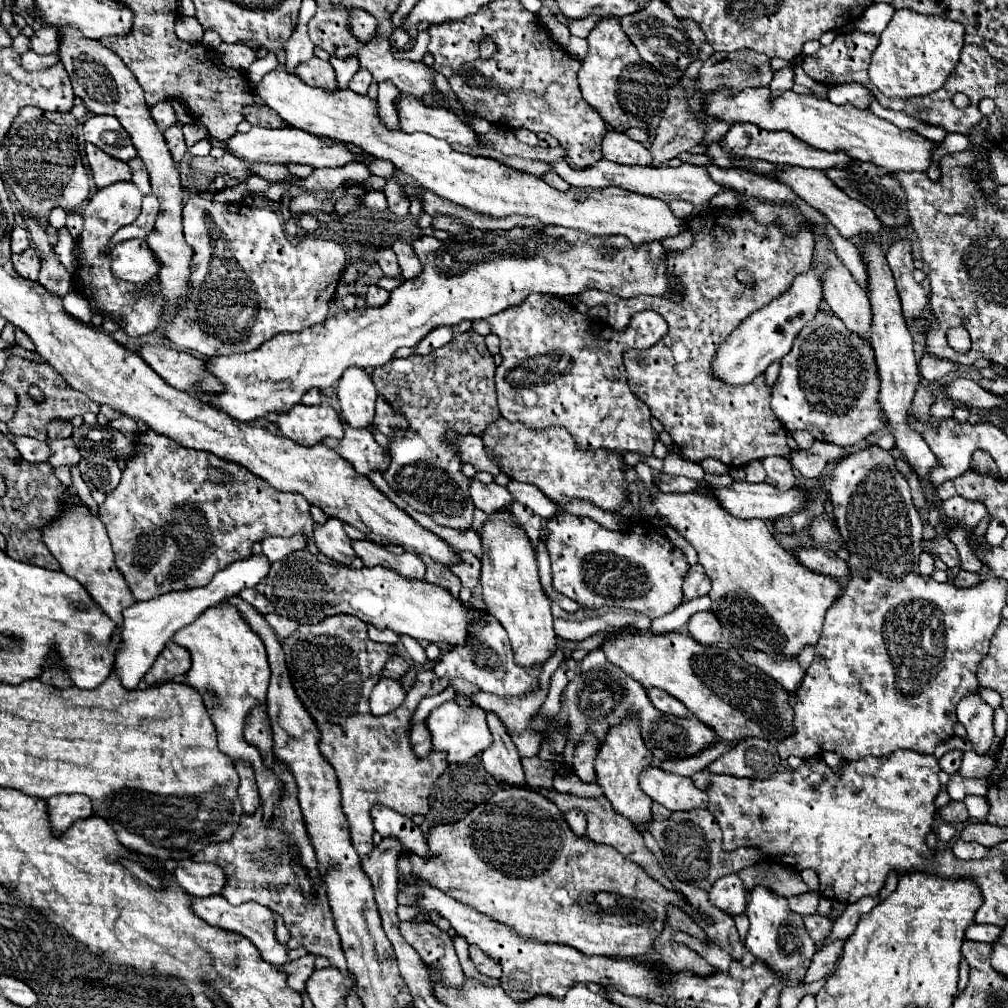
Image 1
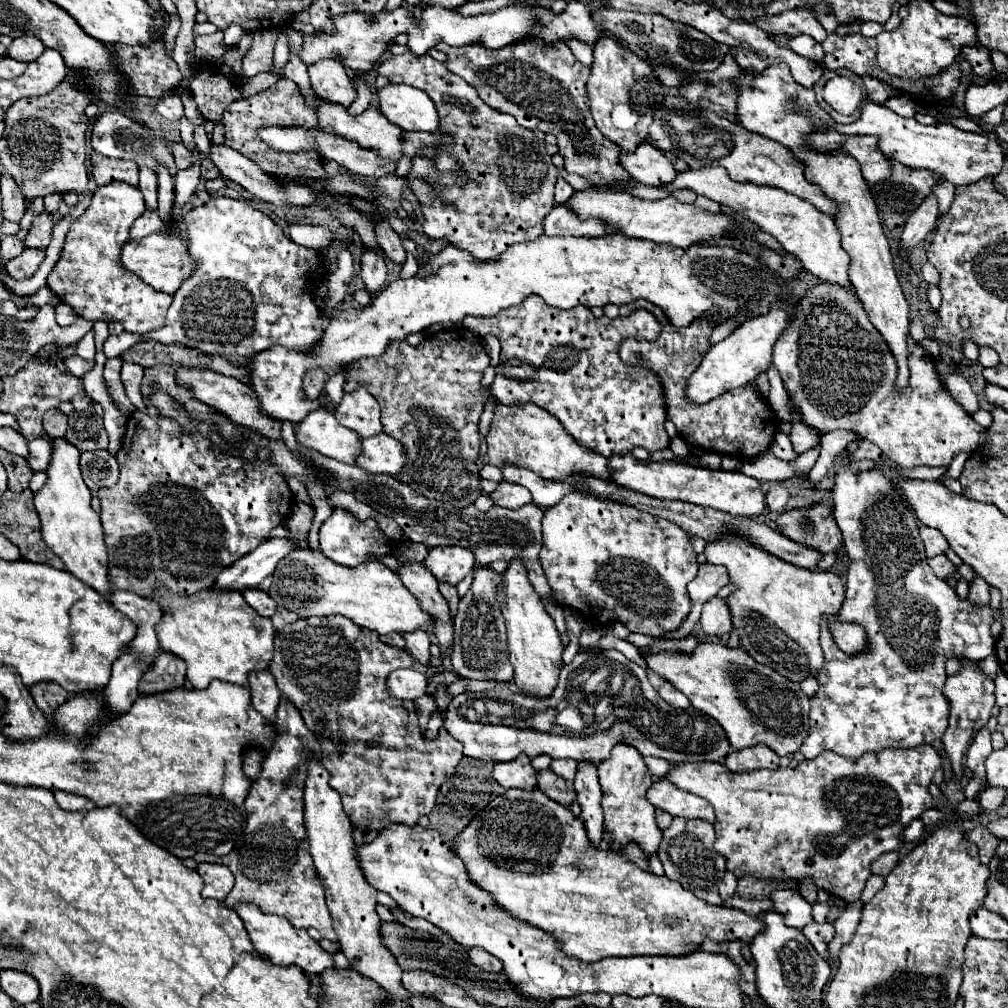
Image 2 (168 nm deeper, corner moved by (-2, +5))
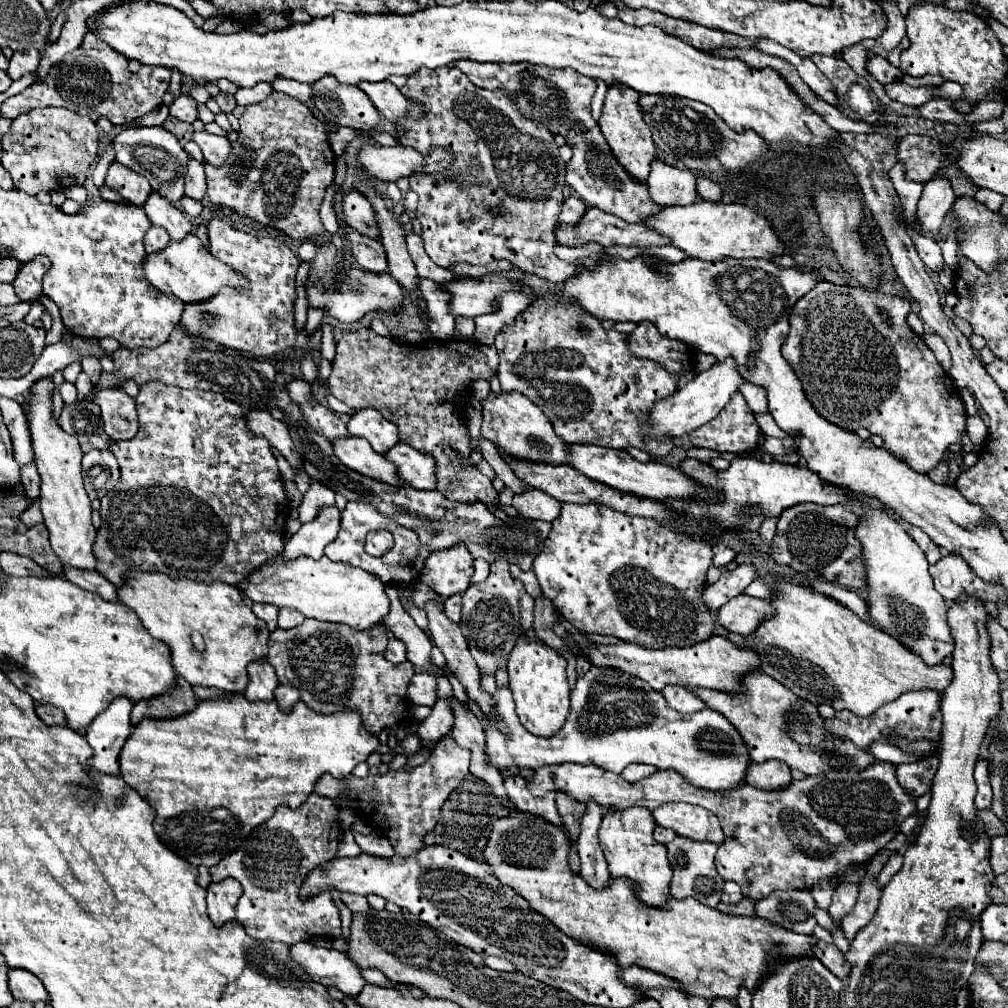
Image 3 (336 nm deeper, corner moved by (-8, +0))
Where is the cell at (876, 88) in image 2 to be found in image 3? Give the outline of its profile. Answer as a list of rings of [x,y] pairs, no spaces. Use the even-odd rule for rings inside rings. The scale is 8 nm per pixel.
[[[902,81],[884,85],[884,91],[890,99],[900,101],[904,105],[916,105],[916,107],[920,107],[932,99],[932,89],[934,87],[910,87]]]

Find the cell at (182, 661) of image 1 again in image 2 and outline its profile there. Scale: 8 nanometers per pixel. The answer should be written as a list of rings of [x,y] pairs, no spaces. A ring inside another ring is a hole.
[[[160,652],[154,666],[142,676],[138,694],[160,694],[166,690],[182,688],[186,682],[186,666],[180,658],[168,652]]]

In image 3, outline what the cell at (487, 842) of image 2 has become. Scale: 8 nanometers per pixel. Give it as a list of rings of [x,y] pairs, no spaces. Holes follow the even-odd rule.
[[[514,809],[512,815],[494,821],[482,855],[502,885],[518,891],[534,911],[550,919],[562,933],[596,951],[610,951],[622,969],[640,965],[680,981],[690,995],[736,999],[742,983],[750,991],[758,985],[766,973],[766,957],[772,947],[780,947],[784,955],[812,953],[814,937],[786,931],[766,919],[726,915],[696,899],[668,897],[668,909],[646,907],[628,879],[610,879],[606,887],[594,889],[570,869],[570,847],[572,839],[562,825]]]

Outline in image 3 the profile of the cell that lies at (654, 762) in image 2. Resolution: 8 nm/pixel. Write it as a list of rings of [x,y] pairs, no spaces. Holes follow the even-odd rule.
[[[630,765],[630,767],[624,769],[622,777],[626,781],[630,781],[630,783],[636,783],[640,779],[646,779],[646,777],[654,775],[654,771],[658,771],[658,769],[656,767],[650,767],[650,765]]]

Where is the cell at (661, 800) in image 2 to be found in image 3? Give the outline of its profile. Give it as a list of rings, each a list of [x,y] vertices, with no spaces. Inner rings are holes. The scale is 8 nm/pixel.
[[[668,803],[652,811],[654,819],[662,827],[674,829],[682,837],[690,837],[696,841],[714,841],[722,843],[724,833],[718,823],[718,817],[704,807],[690,803]]]

